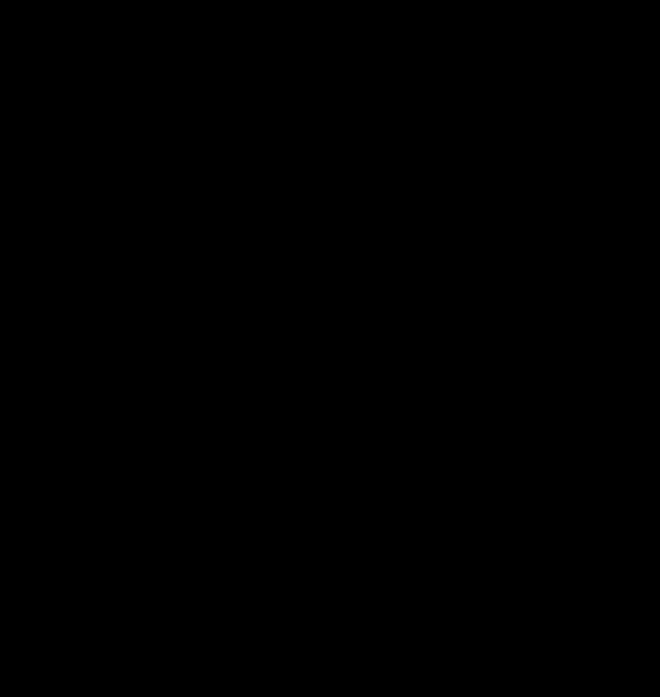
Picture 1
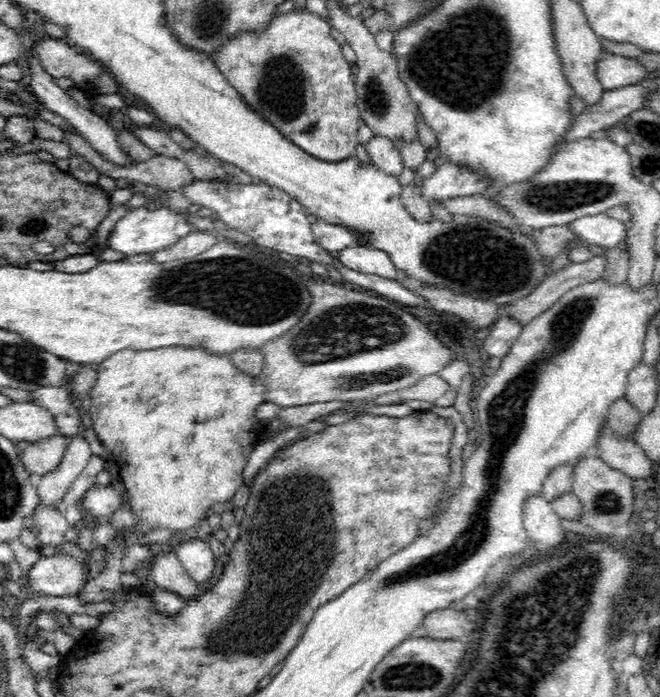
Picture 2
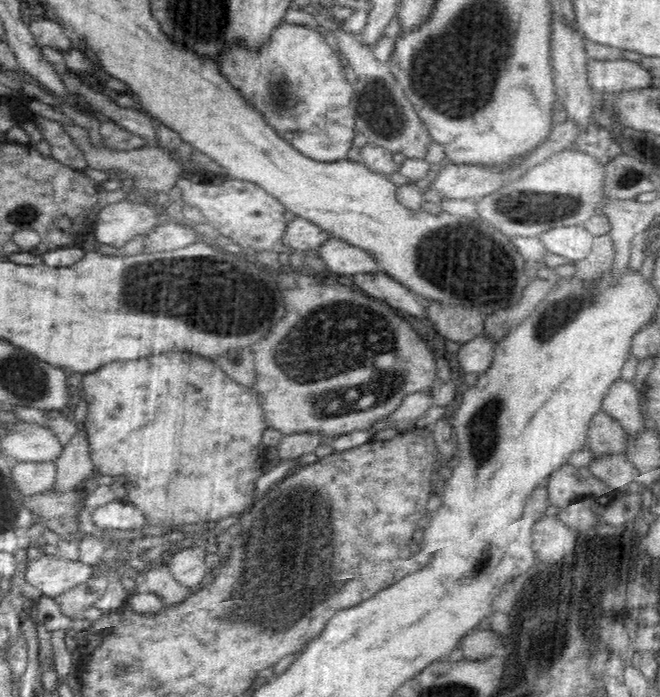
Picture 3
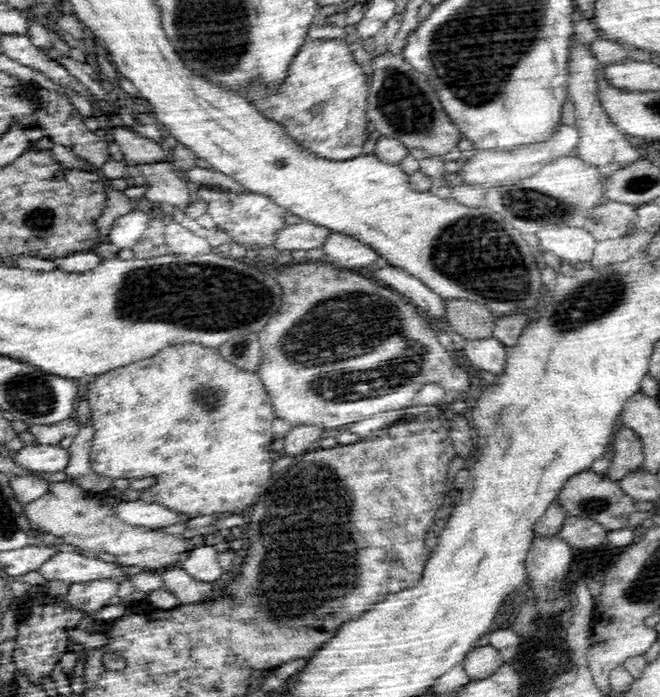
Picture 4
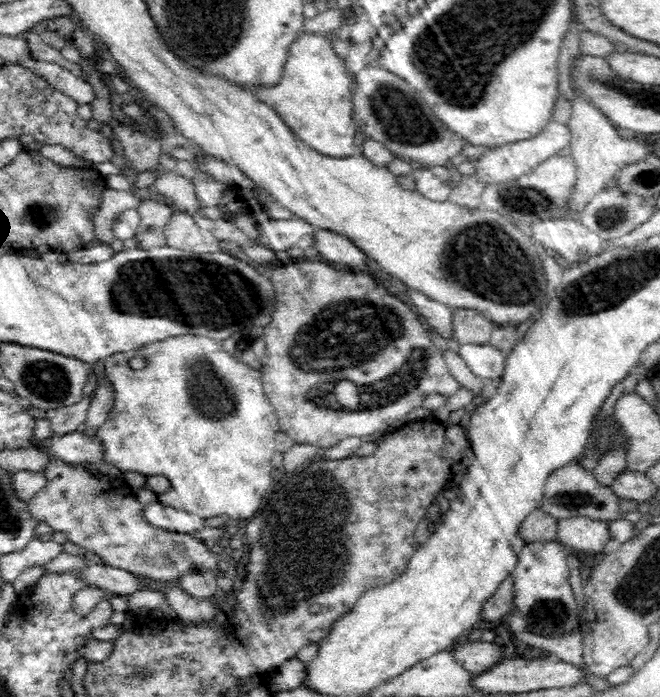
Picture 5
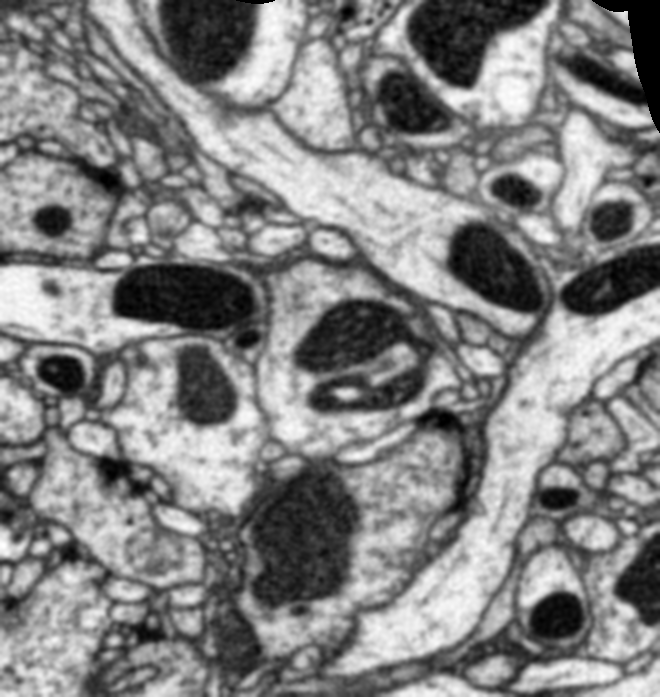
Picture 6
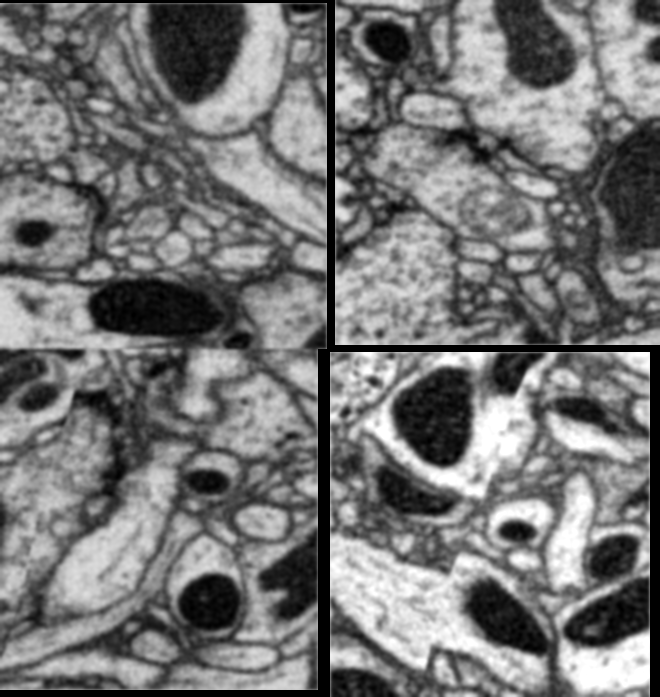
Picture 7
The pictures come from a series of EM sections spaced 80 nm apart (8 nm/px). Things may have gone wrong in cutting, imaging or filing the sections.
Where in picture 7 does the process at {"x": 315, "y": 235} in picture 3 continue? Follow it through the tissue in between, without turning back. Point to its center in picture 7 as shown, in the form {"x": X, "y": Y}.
{"x": 251, "y": 256}

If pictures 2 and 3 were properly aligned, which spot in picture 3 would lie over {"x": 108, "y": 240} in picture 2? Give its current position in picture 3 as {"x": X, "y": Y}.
{"x": 92, "y": 230}

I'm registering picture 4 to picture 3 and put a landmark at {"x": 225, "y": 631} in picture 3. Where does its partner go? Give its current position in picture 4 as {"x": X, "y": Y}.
{"x": 222, "y": 626}

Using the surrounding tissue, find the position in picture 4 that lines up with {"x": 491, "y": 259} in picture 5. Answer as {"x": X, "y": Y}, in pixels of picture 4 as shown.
{"x": 489, "y": 256}

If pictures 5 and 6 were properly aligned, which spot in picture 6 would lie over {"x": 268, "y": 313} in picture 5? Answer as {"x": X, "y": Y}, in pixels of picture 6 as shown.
{"x": 272, "y": 317}

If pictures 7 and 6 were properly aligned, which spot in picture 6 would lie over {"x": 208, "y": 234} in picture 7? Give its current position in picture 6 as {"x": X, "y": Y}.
{"x": 228, "y": 224}

